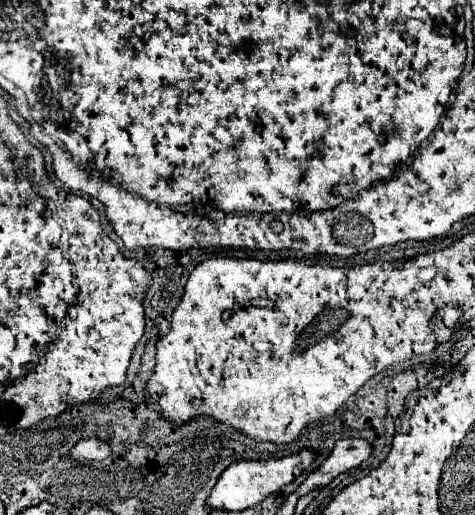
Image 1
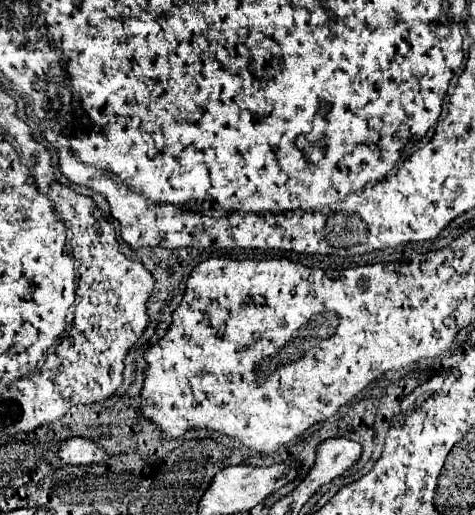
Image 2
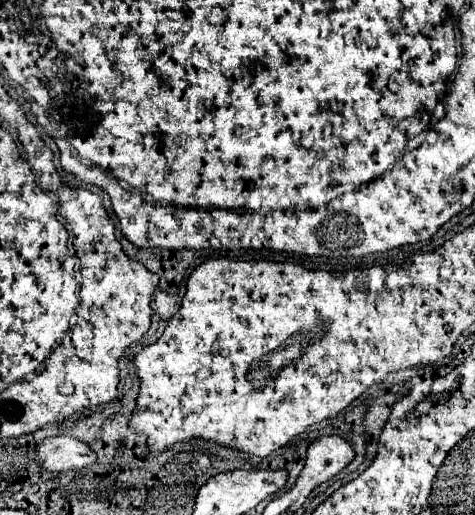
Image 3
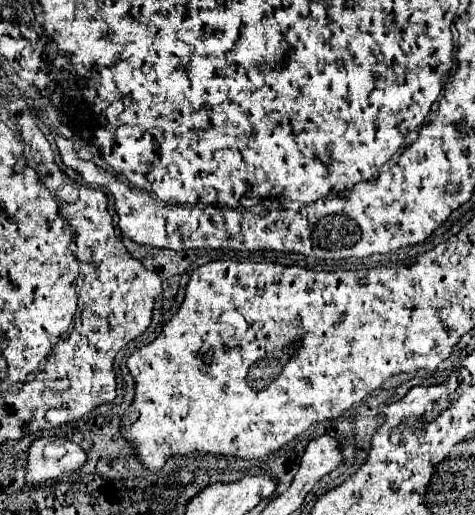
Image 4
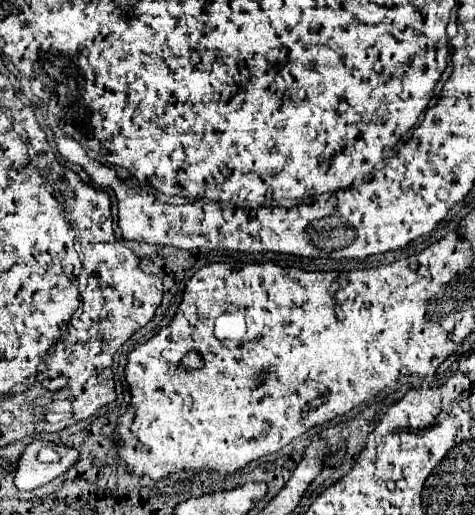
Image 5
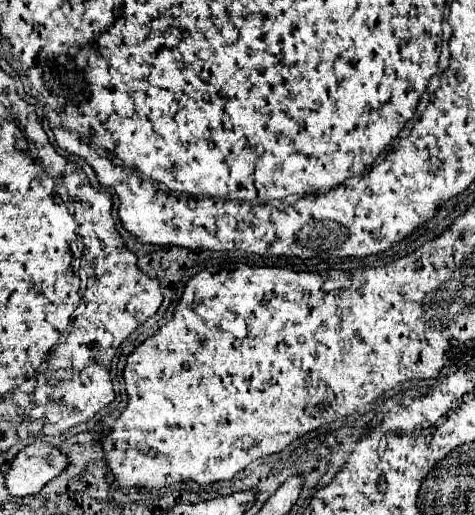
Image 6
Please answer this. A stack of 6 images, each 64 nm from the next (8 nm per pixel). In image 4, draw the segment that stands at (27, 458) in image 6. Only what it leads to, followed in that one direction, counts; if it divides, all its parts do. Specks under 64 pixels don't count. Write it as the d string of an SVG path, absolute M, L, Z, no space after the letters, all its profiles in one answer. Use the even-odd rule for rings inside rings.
M36 438L28 450L24 482L28 486L44 484L46 480L78 470L84 462L86 452L78 444L64 438Z

